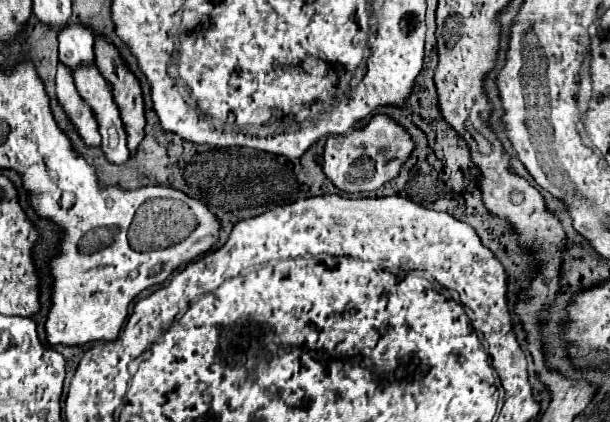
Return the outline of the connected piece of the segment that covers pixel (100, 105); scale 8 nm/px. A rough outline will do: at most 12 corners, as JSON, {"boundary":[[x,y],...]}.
{"boundary":[[96,64],[74,70],[80,96],[94,108],[102,150],[112,164],[130,158],[112,86]]}

